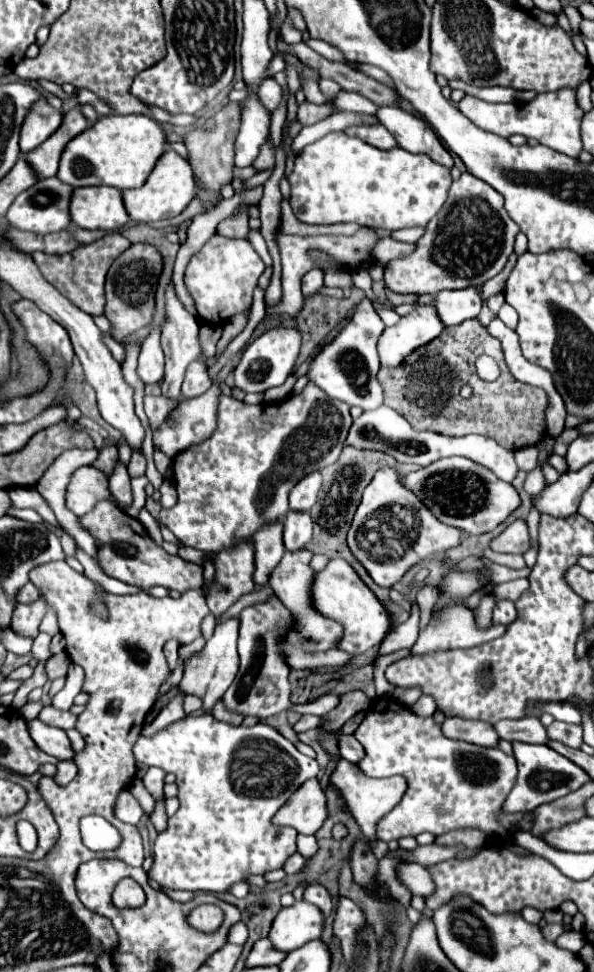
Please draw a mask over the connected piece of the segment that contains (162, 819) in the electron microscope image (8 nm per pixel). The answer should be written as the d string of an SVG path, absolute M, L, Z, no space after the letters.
M155 799L155 809L149 815L149 819L151 819L151 823L155 825L157 831L163 831L167 827L167 813L165 813L165 807L163 807L163 799Z

